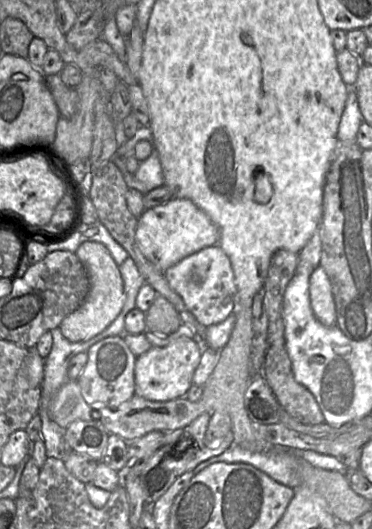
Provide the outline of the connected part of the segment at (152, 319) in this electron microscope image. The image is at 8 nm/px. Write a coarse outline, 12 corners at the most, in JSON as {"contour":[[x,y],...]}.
{"contour":[[157,294],[145,312],[146,330],[175,332],[182,324],[174,306]]}

